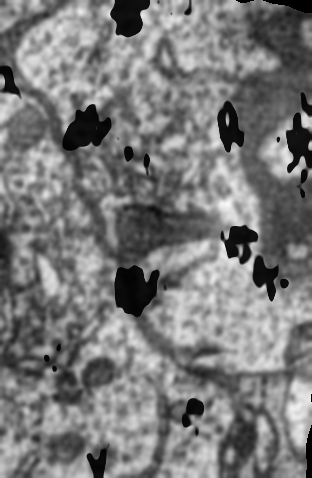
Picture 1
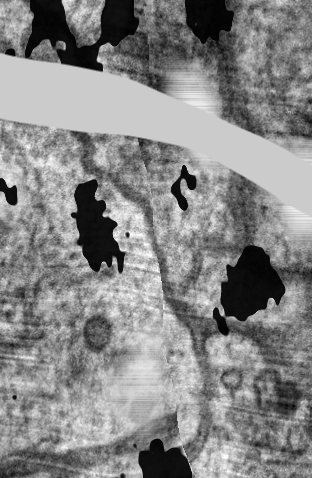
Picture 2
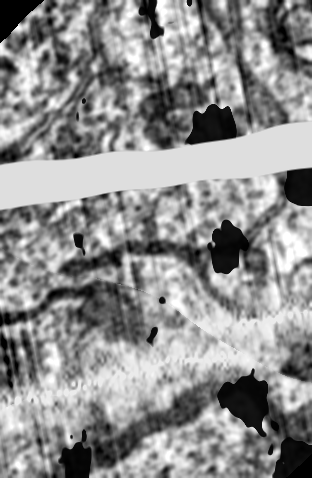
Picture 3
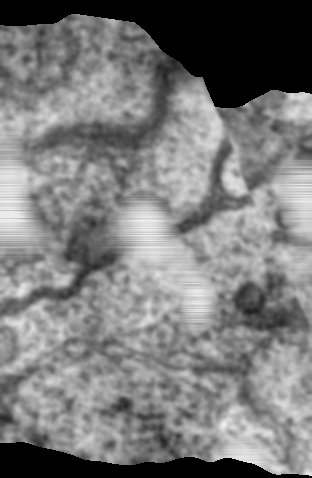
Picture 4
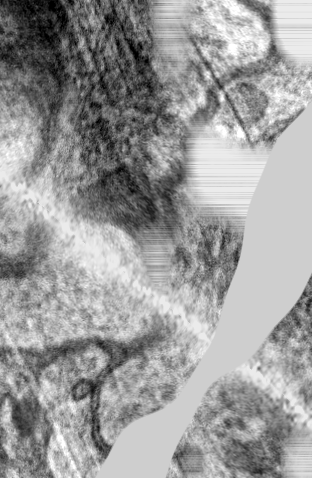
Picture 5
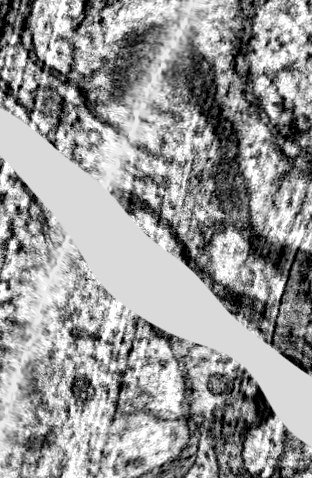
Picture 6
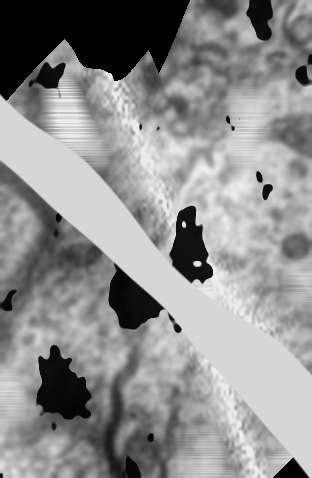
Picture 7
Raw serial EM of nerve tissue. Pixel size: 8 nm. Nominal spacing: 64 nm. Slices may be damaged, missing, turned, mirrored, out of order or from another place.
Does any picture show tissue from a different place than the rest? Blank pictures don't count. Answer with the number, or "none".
none

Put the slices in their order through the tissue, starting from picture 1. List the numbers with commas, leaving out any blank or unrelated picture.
1, 5, 3, 4, 2, 7, 6

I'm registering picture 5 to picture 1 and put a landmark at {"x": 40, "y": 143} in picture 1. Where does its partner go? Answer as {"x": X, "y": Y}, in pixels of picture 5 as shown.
{"x": 230, "y": 116}

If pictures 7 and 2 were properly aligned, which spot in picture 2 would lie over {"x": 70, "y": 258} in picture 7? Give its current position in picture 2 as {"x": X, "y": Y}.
{"x": 212, "y": 251}

